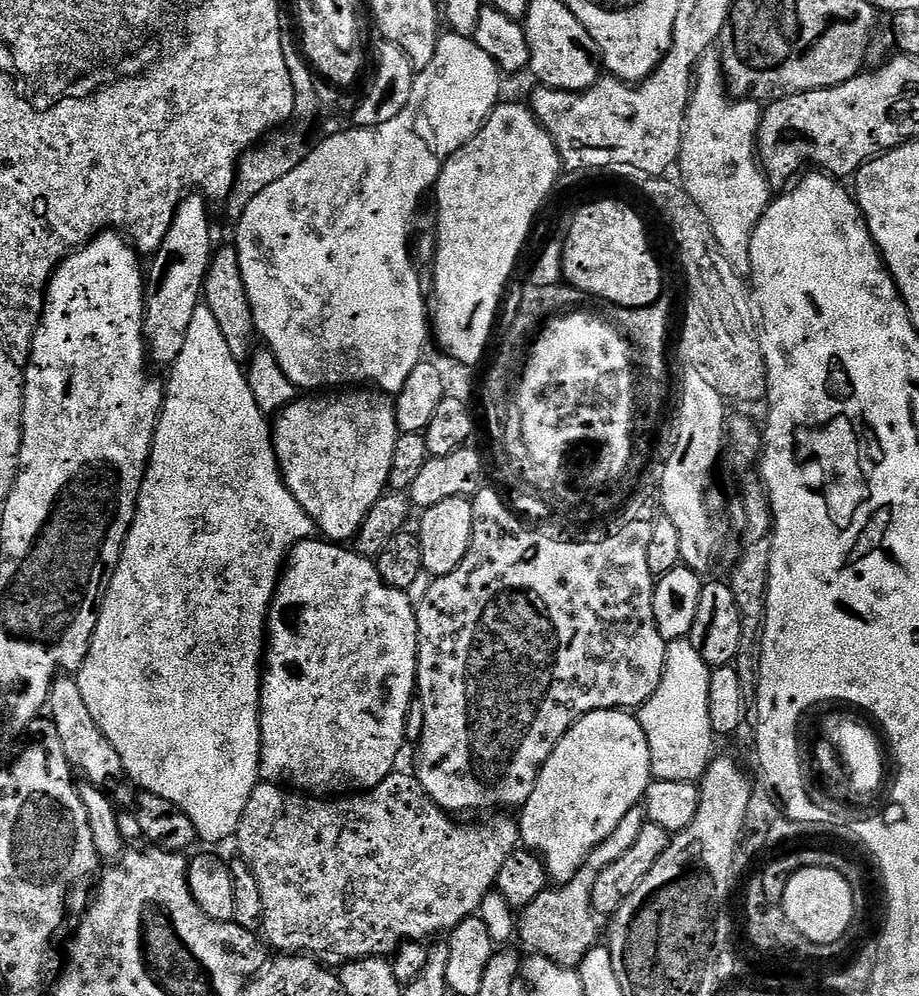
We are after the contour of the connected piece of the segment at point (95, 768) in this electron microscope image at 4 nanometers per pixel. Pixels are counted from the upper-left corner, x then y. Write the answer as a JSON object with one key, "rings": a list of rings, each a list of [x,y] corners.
{"rings":[[[61,675],[52,684],[52,691],[48,695],[47,711],[50,713],[52,724],[58,730],[58,738],[62,738],[62,750],[66,750],[66,758],[72,763],[73,769],[79,775],[81,772],[87,783],[104,793],[111,794],[117,805],[127,805],[124,803],[128,799],[130,801],[133,799],[134,792],[126,783],[122,758],[118,754],[118,750],[114,750],[114,746],[110,746],[110,738],[106,738],[106,734],[102,734],[98,722],[94,722],[90,709],[86,707],[86,701],[82,699],[82,690],[78,690],[76,681],[71,675]]]}

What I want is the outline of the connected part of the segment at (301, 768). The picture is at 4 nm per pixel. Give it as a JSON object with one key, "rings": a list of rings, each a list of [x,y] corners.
{"rings":[[[302,540],[289,552],[268,616],[264,669],[260,686],[260,779],[265,784],[278,784],[313,798],[332,798],[337,794],[359,794],[374,789],[387,776],[391,776],[397,767],[396,759],[399,758],[400,751],[406,748],[404,736],[407,714],[417,695],[420,635],[416,608],[410,602],[405,589],[391,588],[380,577],[375,563],[365,556],[359,556],[351,547],[333,546],[328,542],[319,544],[318,540]]]}

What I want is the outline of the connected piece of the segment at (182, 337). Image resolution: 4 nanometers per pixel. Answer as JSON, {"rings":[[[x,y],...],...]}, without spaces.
{"rings":[[[200,194],[185,196],[176,208],[170,222],[170,230],[162,246],[151,257],[152,269],[146,272],[146,315],[144,334],[153,361],[165,366],[175,364],[182,346],[186,346],[186,334],[194,310],[202,303],[204,279],[212,265],[212,224],[208,221],[209,201]]]}

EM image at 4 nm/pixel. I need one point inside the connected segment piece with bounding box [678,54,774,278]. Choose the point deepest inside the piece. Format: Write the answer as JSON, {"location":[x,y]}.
{"location":[719,167]}

